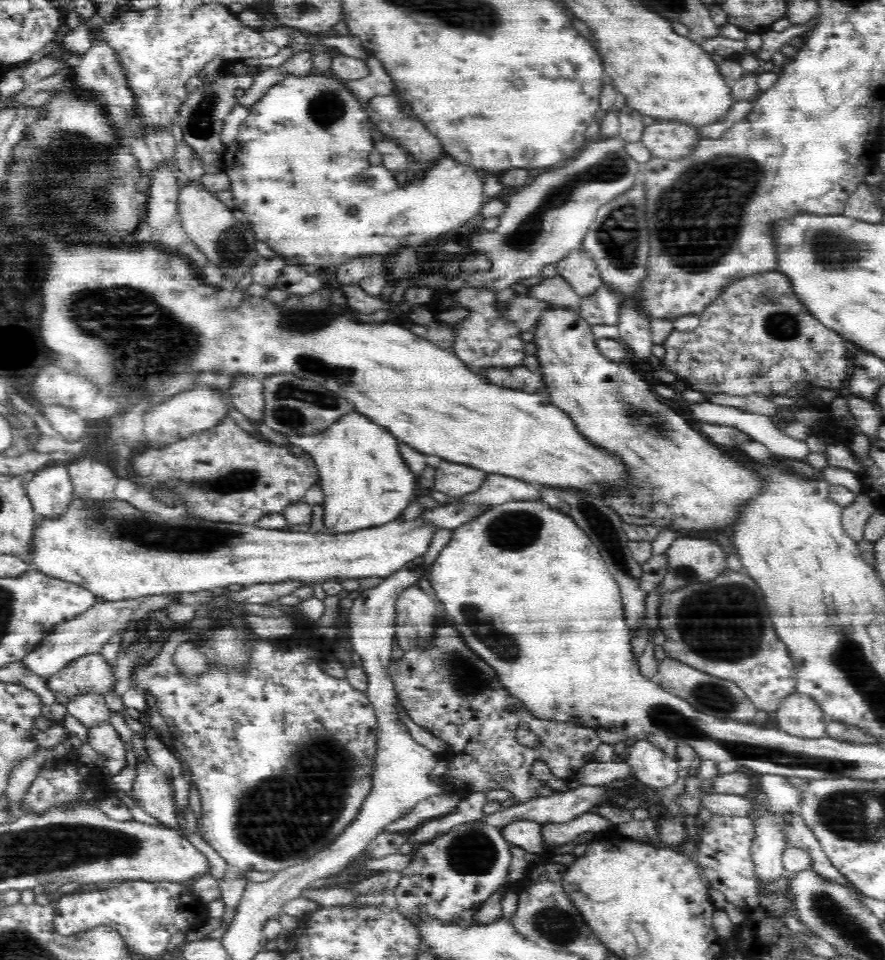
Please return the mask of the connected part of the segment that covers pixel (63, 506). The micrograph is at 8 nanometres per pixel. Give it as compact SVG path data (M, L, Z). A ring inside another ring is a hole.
M46 466L24 485L33 511L44 518L59 518L72 504L72 485L67 467Z

